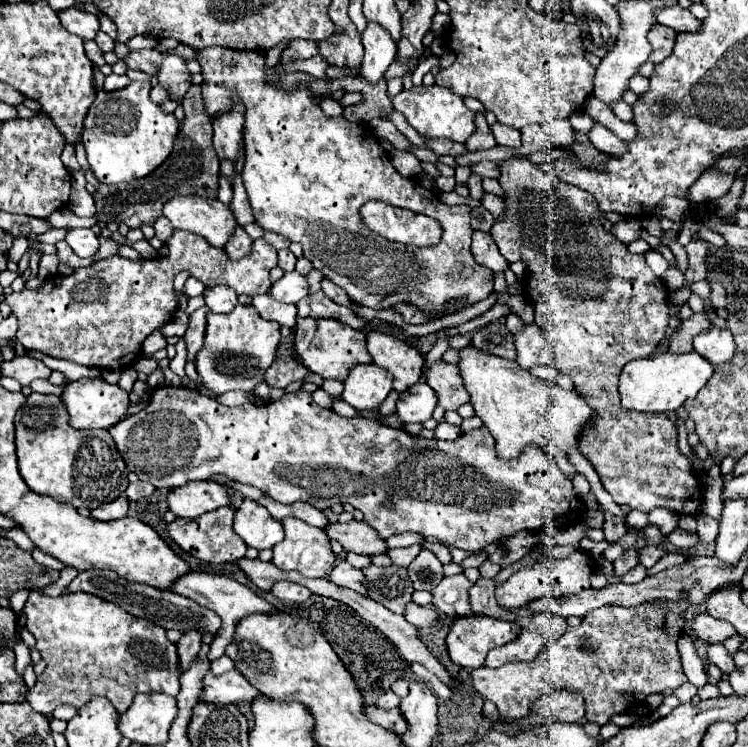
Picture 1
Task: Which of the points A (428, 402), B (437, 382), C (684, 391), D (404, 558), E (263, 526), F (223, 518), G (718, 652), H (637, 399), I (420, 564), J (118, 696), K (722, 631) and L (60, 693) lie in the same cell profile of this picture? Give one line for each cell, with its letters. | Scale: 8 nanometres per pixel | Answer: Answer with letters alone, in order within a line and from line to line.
A
B
C H
D
E
F
G
I
J L
K

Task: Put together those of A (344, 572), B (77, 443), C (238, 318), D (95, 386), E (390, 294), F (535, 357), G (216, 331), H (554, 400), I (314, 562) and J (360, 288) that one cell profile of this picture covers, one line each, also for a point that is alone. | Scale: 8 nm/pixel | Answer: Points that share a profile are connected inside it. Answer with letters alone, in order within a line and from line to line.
A
B
C G
D
E J
F
H
I

